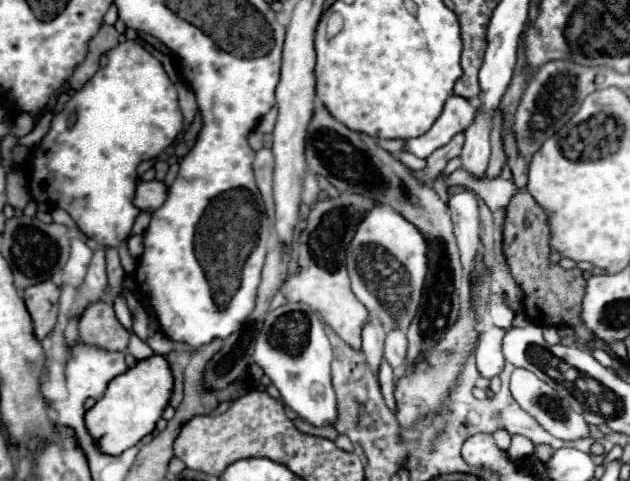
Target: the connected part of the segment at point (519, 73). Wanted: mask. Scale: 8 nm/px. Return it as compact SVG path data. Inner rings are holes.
M523 44L519 46L519 54L517 54L517 66L513 72L513 80L505 92L505 96L501 98L501 112L505 114L505 152L509 158L509 166L513 172L513 180L515 184L521 188L519 194L515 194L507 206L507 220L505 220L505 246L503 252L507 256L507 264L509 270L513 274L513 278L517 280L517 284L523 288L525 292L525 302L523 302L523 310L527 312L527 316L539 324L539 326L559 326L559 314L565 314L563 322L567 326L571 326L579 338L587 338L587 326L581 320L581 302L583 302L583 294L585 294L585 278L583 278L583 270L573 268L573 270L565 270L561 268L557 262L549 260L551 248L549 248L549 222L547 222L547 214L543 208L539 208L539 204L531 198L531 194L527 194L525 190L525 182L527 182L527 162L519 156L519 152L515 150L515 136L509 132L511 126L511 118L515 114L515 106L519 104L519 98L527 86L527 70L523 70Z

